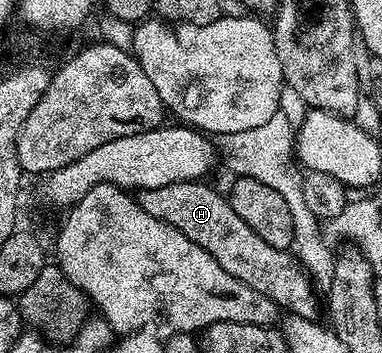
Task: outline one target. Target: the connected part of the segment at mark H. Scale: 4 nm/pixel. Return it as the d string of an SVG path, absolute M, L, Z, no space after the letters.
M204 180L166 184L166 188L139 191L138 201L143 210L154 216L154 220L162 220L170 224L170 228L178 228L178 232L182 232L182 236L187 236L189 240L194 240L198 248L206 248L206 252L210 252L210 256L214 256L214 260L218 260L218 264L222 264L222 268L226 268L230 276L242 280L242 284L250 284L258 292L262 292L262 296L270 296L270 300L274 300L281 308L288 309L289 306L292 309L289 311L297 318L315 319L318 294L299 260L289 251L270 248L270 244L266 244L266 240L262 240L262 236L253 232L250 224L246 224L246 220L242 220L242 216L234 212L231 201L225 195L223 198L218 191L211 190L208 184Z

